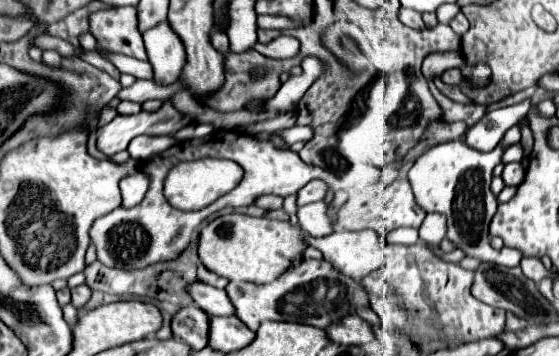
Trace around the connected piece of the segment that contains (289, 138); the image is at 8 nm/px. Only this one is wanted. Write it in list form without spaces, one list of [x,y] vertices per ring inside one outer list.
[[[293,126],[289,130],[281,130],[281,132],[275,132],[275,134],[281,136],[287,146],[291,146],[295,142],[309,142],[313,138],[311,126]]]

